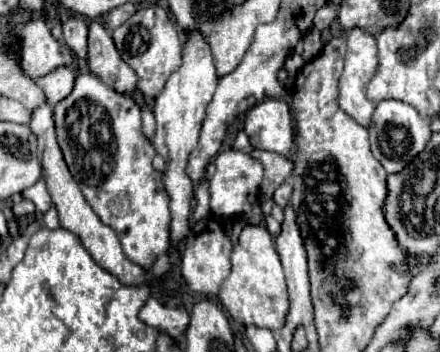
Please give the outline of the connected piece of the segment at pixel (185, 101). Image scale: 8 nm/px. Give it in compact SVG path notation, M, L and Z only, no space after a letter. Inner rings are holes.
M185 31L185 43L183 43L183 63L181 67L167 79L165 89L155 99L155 119L157 119L157 131L153 139L155 151L165 159L165 171L163 171L163 183L171 197L171 239L173 243L181 241L189 231L189 215L191 215L191 199L193 199L193 183L185 173L187 157L197 147L199 129L205 117L205 107L211 101L215 87L219 83L211 47L205 41L201 31Z

